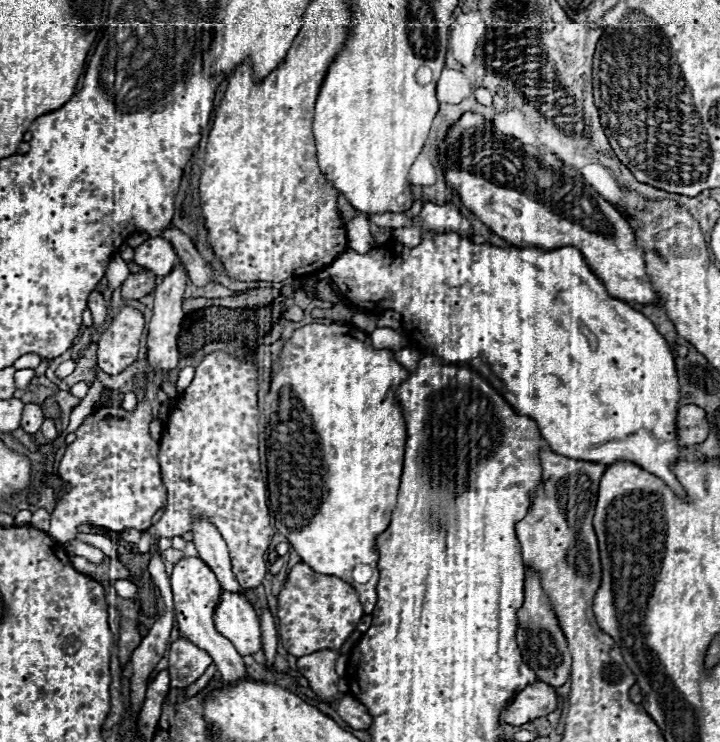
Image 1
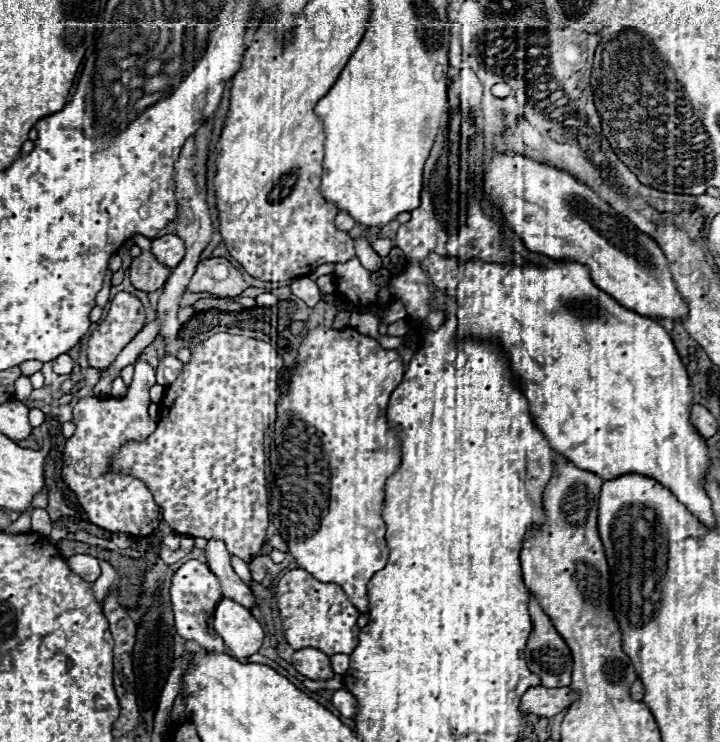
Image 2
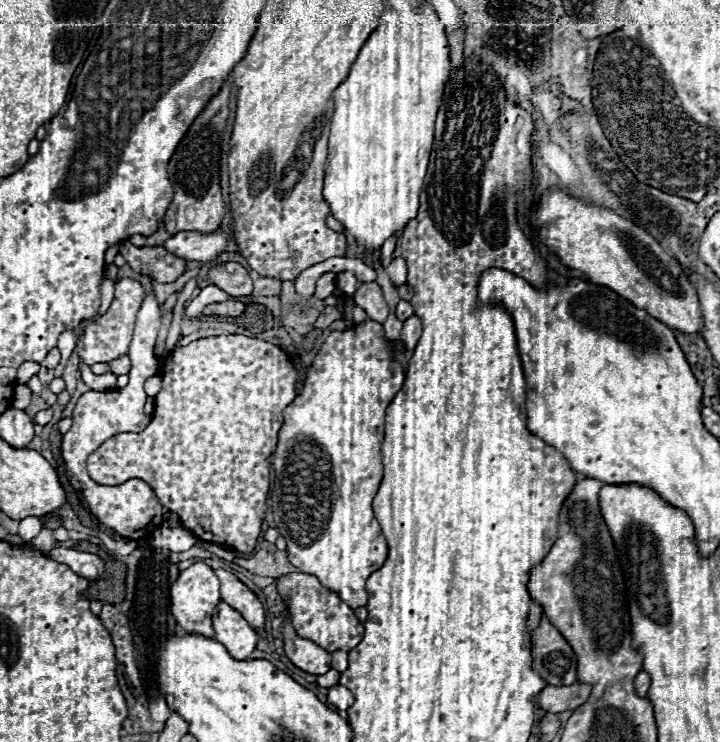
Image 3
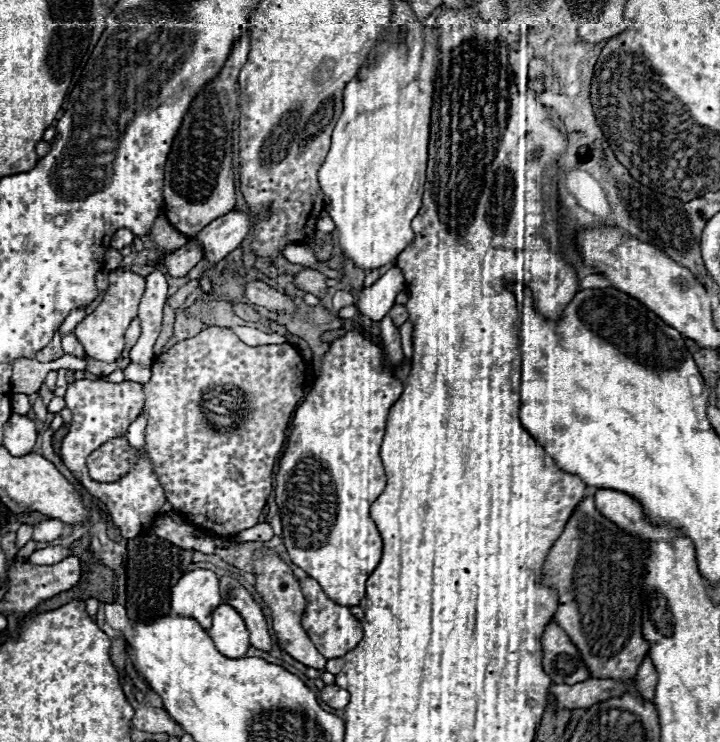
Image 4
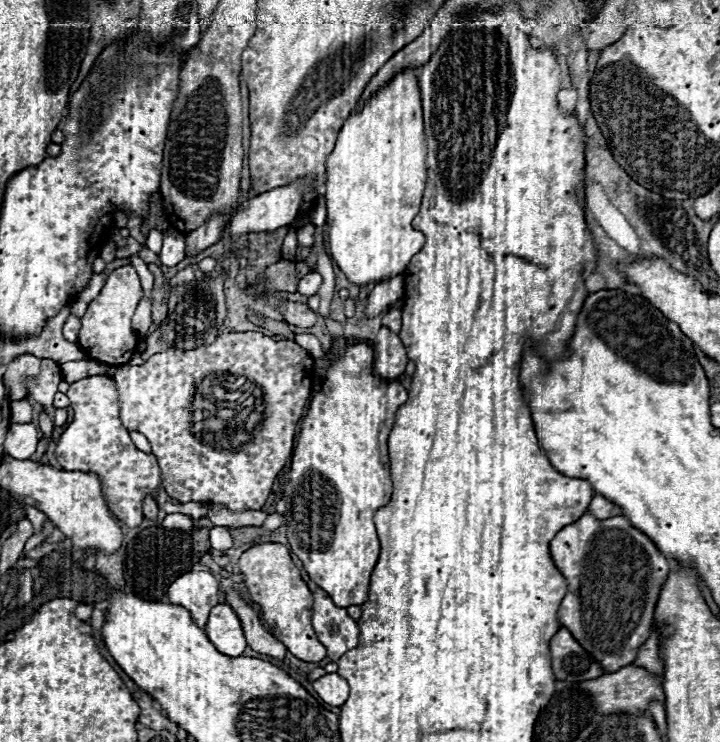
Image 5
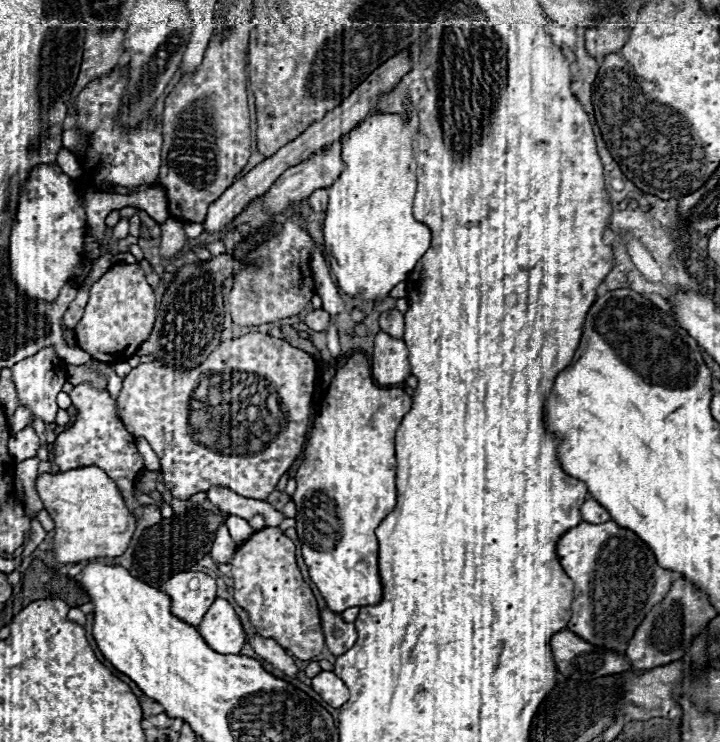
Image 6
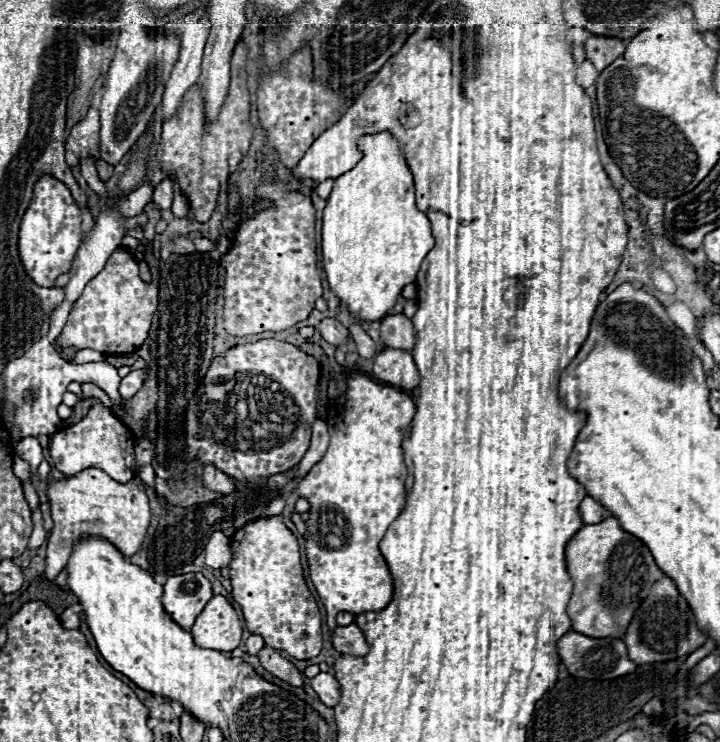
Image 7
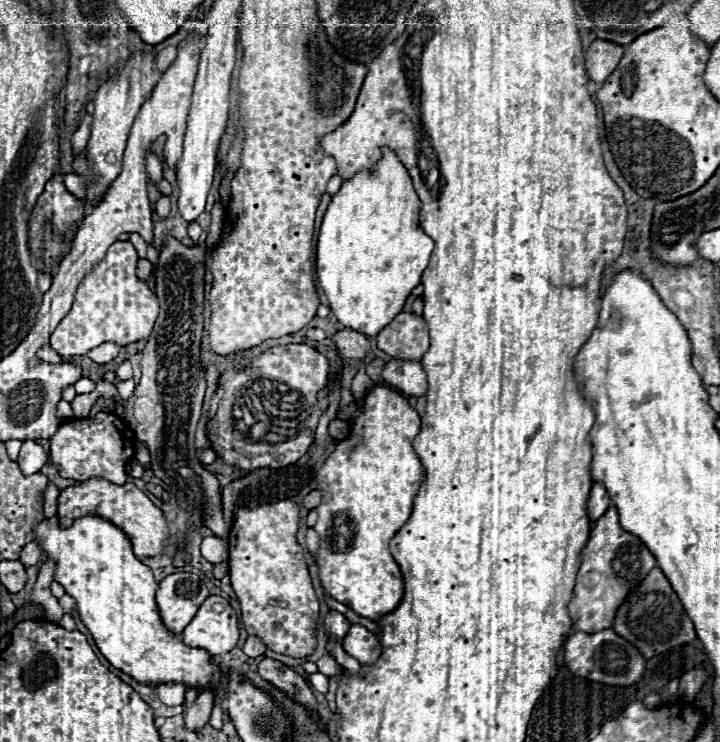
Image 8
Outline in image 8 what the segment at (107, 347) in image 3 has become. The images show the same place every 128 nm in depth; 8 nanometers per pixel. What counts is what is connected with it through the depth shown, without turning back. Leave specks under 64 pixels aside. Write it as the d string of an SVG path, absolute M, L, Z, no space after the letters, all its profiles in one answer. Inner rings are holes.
M114 242L106 256L82 278L72 310L50 336L50 344L60 356L86 356L92 348L108 340L126 346L150 336L158 318L158 298L136 276L136 262L138 254L130 242Z

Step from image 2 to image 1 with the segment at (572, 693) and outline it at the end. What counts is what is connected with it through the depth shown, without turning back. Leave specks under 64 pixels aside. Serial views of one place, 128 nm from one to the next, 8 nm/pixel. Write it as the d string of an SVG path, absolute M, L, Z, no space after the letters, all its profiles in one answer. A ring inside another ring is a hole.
M536 682L518 692L512 704L502 710L502 722L520 726L534 718L548 716L550 712L556 710L556 706L558 706L556 690L544 682Z

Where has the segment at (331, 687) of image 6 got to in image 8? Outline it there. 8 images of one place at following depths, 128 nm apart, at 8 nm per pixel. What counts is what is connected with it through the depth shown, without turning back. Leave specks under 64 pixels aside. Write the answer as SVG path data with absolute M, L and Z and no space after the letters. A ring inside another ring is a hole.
M320 672L308 674L308 682L312 684L314 690L318 690L318 692L322 692L322 694L328 692L328 678L326 678L324 674L320 674Z

